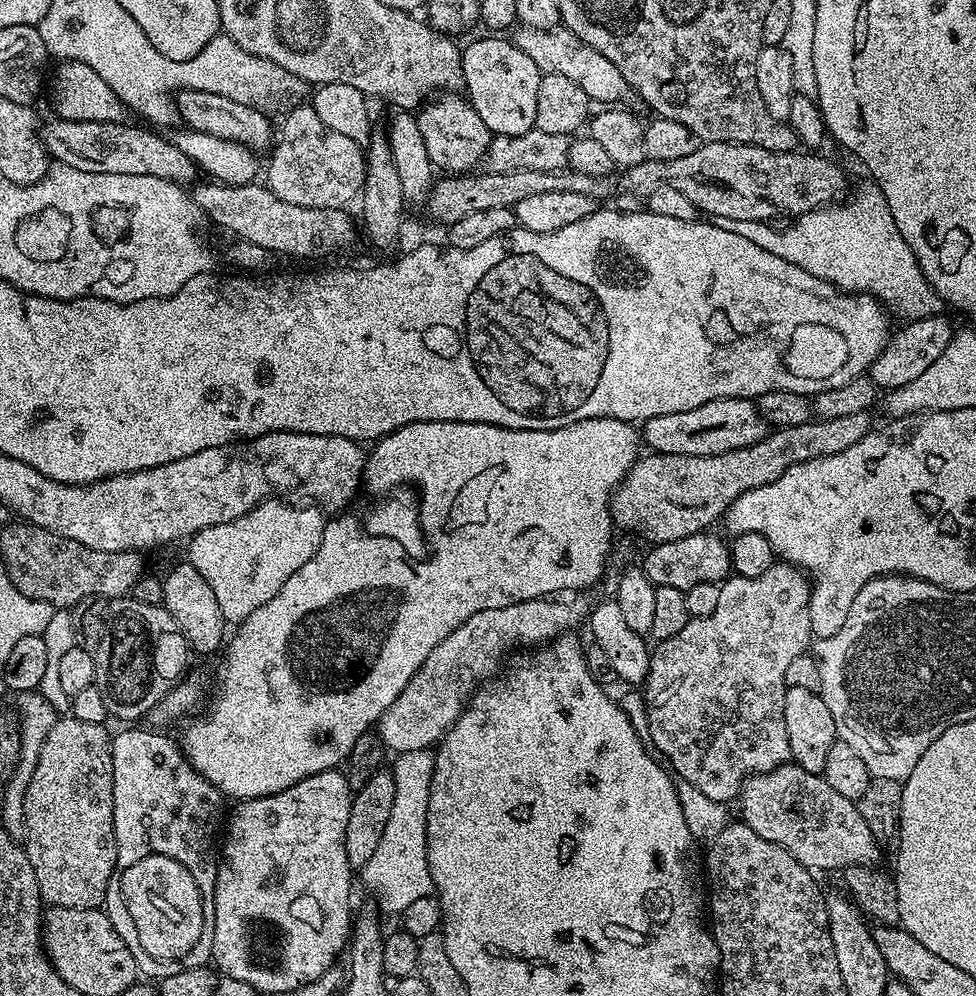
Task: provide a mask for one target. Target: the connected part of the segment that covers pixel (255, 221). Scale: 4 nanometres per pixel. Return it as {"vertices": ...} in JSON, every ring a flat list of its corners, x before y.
{"vertices":[[197,183,190,195,205,217,208,216,220,228,233,232,236,238,257,244,270,254,293,256,296,260,316,260,331,252,340,252,356,240,358,224,347,216,344,208,311,208,290,206,282,202,263,183,221,184]]}

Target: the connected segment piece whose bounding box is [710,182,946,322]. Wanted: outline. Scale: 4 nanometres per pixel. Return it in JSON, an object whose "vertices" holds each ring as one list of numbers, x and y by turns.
{"vertices":[[865,182,850,196,843,202,833,202,795,217,789,223,792,225,781,232,762,220,738,222,738,218,713,216,710,223,739,234,754,242,754,246,762,246,762,250,770,250,770,254,778,254,778,258,786,258,786,262,794,262,794,266,802,266,802,270,814,274,814,278,822,278,842,292,875,296,893,317,901,316,901,321,941,315,946,305,926,282,914,258,914,250,906,246,906,238,898,231,880,187]]}

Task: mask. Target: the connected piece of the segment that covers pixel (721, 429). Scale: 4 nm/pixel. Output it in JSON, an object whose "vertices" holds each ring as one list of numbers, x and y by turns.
{"vertices":[[735,396,694,406,694,410,678,414,662,414,658,418,645,420,642,424,642,440,647,447,649,444,652,452,709,456,754,446,762,437,768,435,769,431,769,423,762,418,755,403]]}

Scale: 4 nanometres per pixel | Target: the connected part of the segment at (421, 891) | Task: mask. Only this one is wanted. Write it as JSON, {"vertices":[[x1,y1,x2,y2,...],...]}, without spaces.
{"vertices":[[406,750,390,764,394,778,394,807,390,809,388,830,378,842,378,850,374,850,370,862,366,862,362,869,364,884,370,891,376,892,381,913,402,914,410,902,431,896,434,892,426,846,426,806,430,802,432,770,426,764,424,768,424,758,425,750]]}

